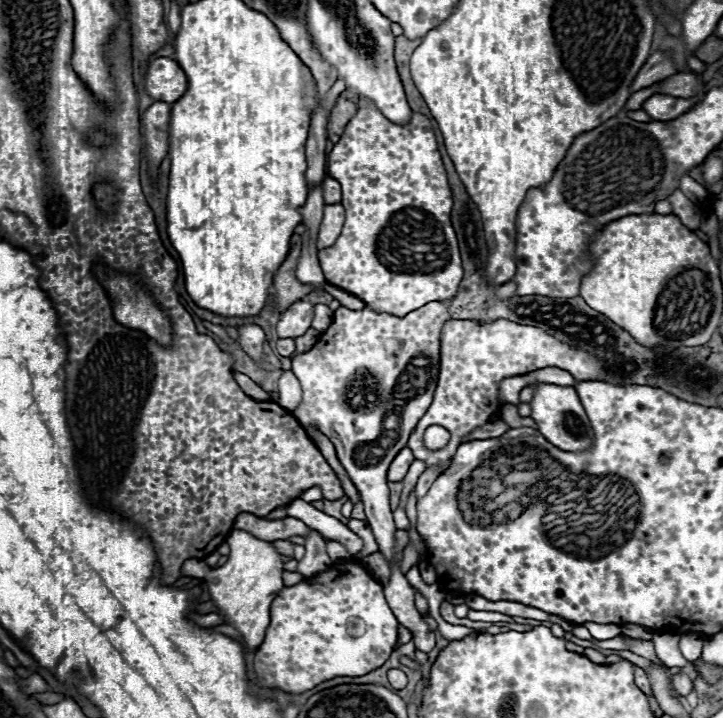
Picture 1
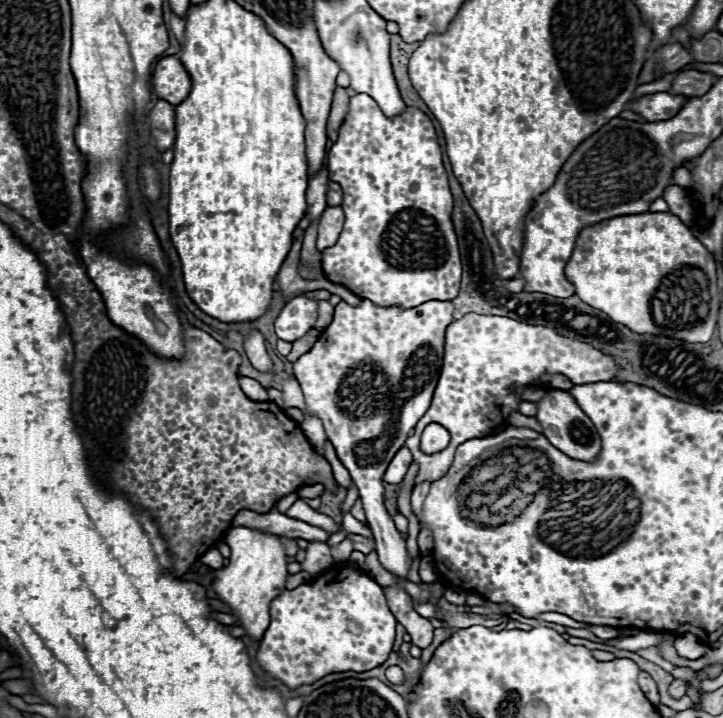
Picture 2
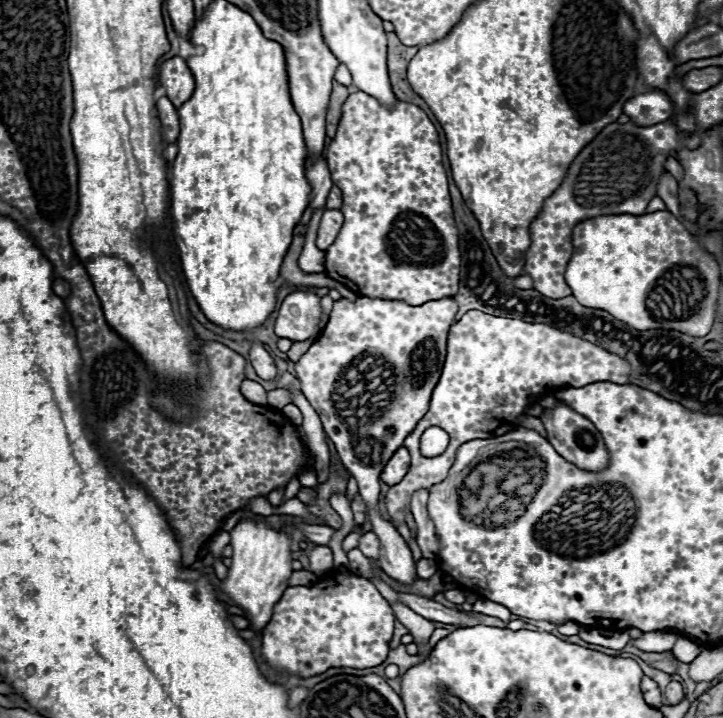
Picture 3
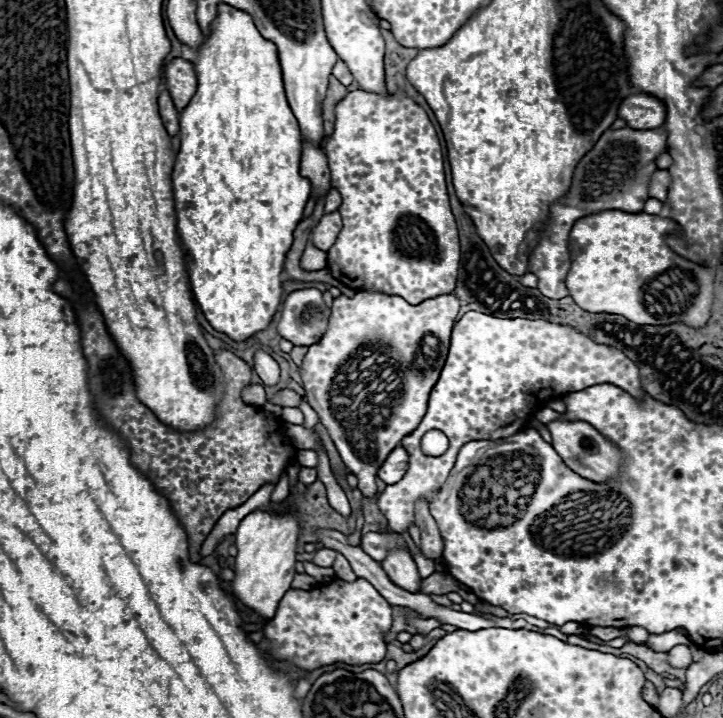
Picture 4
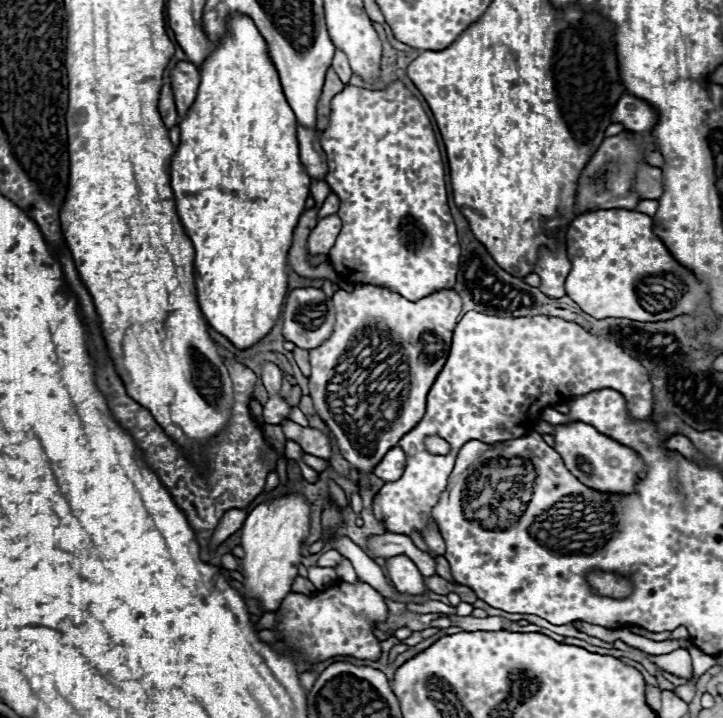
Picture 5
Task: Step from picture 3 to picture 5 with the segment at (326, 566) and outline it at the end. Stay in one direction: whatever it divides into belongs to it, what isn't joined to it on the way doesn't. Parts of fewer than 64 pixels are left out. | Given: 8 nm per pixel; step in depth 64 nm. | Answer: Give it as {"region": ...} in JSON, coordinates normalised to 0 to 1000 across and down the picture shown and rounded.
{"region":[[[454,766],[454,769],[448,769],[448,772],[440,777],[440,788],[456,788],[456,791],[462,791],[470,780],[473,780],[473,774],[470,774],[465,766]]]}

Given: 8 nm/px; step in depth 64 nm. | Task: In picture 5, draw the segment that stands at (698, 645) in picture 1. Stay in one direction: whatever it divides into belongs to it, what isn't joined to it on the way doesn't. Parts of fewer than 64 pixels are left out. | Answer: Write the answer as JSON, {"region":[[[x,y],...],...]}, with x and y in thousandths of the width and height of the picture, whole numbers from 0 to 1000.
{"region":[[[938,903],[927,911],[916,911],[916,914],[905,914],[905,922],[918,930],[921,936],[932,939],[932,942],[941,942],[941,944],[952,944],[957,939],[957,919],[954,919],[954,911],[952,905],[946,903]]]}

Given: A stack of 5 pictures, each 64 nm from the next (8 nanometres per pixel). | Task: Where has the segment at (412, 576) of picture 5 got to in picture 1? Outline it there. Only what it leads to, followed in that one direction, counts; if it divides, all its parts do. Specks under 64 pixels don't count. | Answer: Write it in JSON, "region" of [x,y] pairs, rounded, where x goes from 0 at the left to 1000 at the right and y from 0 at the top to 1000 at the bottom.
{"region":[[[592,421],[559,443],[523,437],[509,426],[498,435],[470,426],[462,435],[462,448],[456,457],[440,471],[440,599],[459,613],[467,630],[467,641],[495,680],[506,713],[506,727],[515,735],[526,769],[534,780],[545,777],[542,763],[548,741],[534,660],[539,643],[562,621],[564,607],[598,560],[600,538],[606,532],[609,460],[617,446],[622,446],[622,435],[611,421]]]}

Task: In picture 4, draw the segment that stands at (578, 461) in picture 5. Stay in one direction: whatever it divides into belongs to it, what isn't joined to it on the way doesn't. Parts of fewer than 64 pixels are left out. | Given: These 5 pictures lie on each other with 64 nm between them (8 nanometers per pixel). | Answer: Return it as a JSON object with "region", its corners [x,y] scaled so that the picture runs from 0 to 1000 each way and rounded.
{"region":[[[763,585],[755,591],[763,604],[763,621],[777,635],[777,641],[805,666],[816,666],[822,671],[838,671],[849,666],[858,655],[860,632],[852,621],[846,621],[822,593],[805,585]]]}

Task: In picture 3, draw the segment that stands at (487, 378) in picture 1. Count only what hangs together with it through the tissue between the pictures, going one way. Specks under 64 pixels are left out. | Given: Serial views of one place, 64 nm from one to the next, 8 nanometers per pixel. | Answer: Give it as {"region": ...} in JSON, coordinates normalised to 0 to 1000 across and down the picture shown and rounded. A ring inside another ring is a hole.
{"region":[[[661,432],[645,435],[620,460],[620,493],[617,493],[617,504],[611,513],[611,524],[598,546],[595,571],[575,591],[573,602],[559,613],[559,621],[567,627],[570,643],[567,643],[567,655],[559,663],[559,669],[545,674],[534,688],[534,708],[542,719],[542,727],[550,730],[559,724],[559,708],[567,702],[567,694],[575,682],[595,680],[595,677],[611,671],[611,666],[617,666],[622,649],[628,646],[633,621],[639,621],[647,613],[658,613],[658,610],[667,613],[667,610],[686,610],[686,607],[703,604],[714,593],[711,585],[719,577],[725,577],[725,568],[730,563],[739,563],[747,549],[758,549],[758,546],[766,546],[772,540],[786,540],[786,538],[799,540],[799,538],[811,538],[819,532],[869,535],[871,532],[869,524],[871,524],[871,510],[866,510],[866,504],[860,504],[860,499],[855,499],[852,493],[844,493],[844,490],[833,487],[830,482],[822,482],[819,476],[811,476],[794,465],[775,462],[755,451],[730,451],[730,448],[722,448],[714,443],[678,440],[678,437],[669,437]],[[592,593],[609,593],[622,604],[622,621],[617,624],[614,632],[600,635],[600,638],[584,635],[581,624],[578,624],[581,607]]]}

